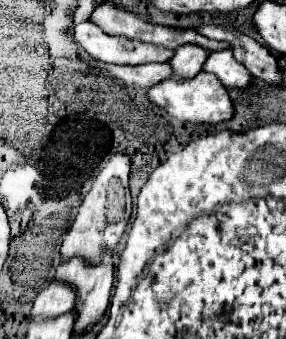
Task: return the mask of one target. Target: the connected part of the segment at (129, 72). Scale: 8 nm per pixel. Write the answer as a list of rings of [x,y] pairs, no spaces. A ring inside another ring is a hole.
[[[76,46],[78,56],[84,64],[88,64],[90,68],[98,68],[98,70],[106,70],[110,76],[120,78],[124,84],[128,86],[138,86],[138,88],[150,88],[154,84],[158,84],[164,78],[172,76],[172,68],[170,64],[142,64],[142,66],[108,66],[108,64],[100,64],[94,62],[86,50],[80,50],[80,46]]]

